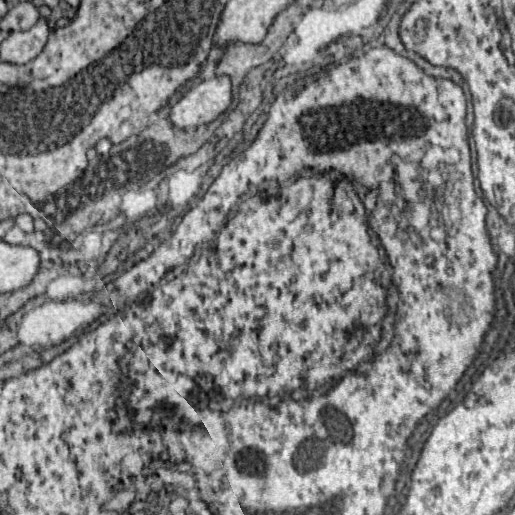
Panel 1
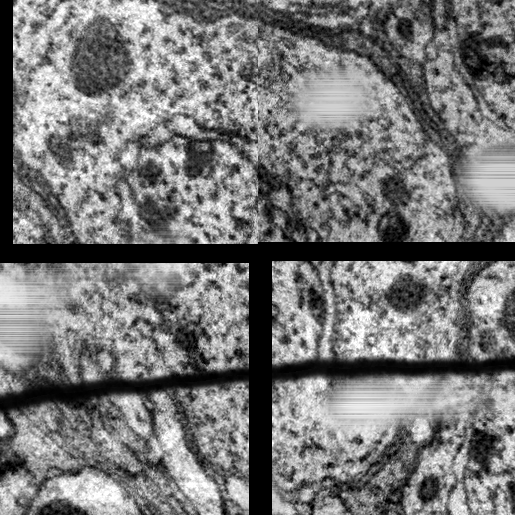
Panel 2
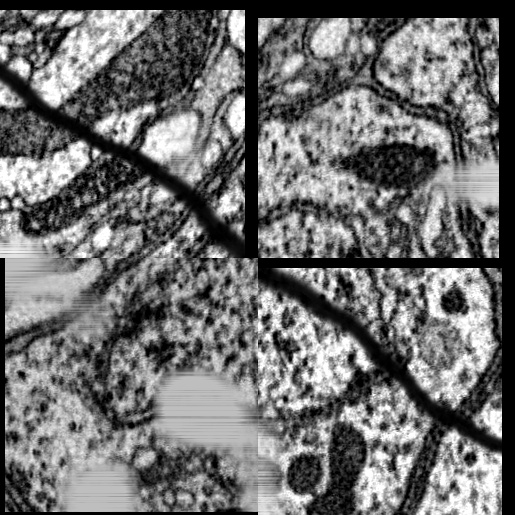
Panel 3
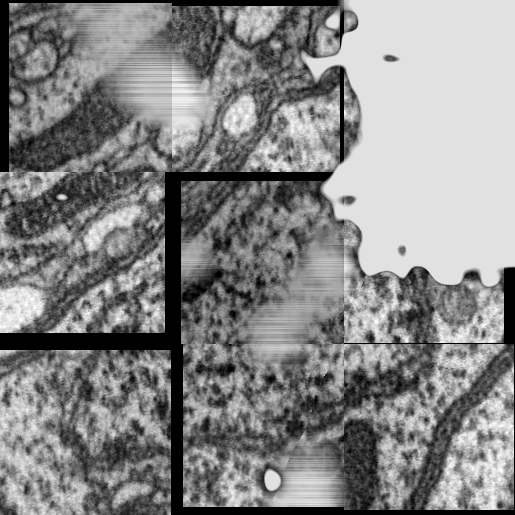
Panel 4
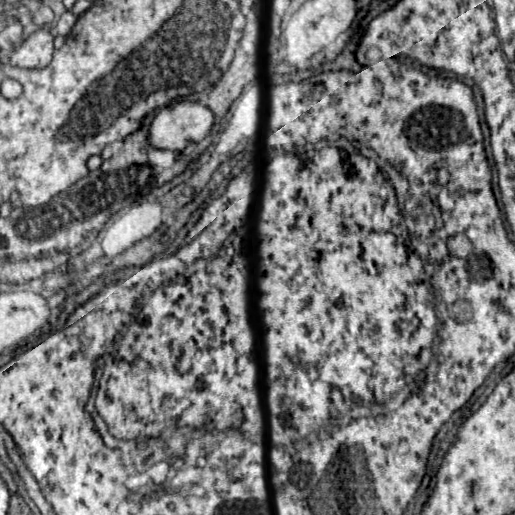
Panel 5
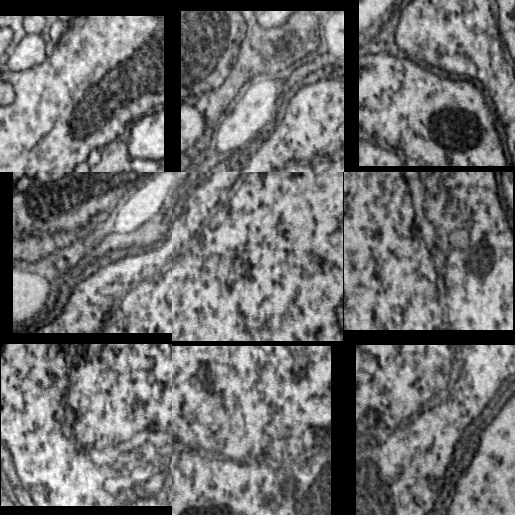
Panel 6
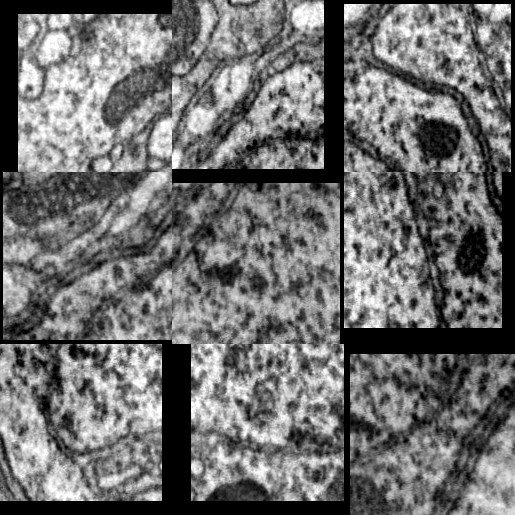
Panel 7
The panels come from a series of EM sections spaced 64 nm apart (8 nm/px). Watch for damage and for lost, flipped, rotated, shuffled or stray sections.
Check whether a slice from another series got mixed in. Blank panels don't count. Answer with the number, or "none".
2

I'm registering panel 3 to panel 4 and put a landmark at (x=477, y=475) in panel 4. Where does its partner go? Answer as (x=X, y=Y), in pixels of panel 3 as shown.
(x=468, y=488)

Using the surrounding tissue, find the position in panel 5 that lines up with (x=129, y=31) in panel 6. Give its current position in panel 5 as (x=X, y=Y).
(x=141, y=23)

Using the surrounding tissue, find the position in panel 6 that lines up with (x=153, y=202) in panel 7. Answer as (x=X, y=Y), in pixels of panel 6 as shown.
(x=163, y=195)

